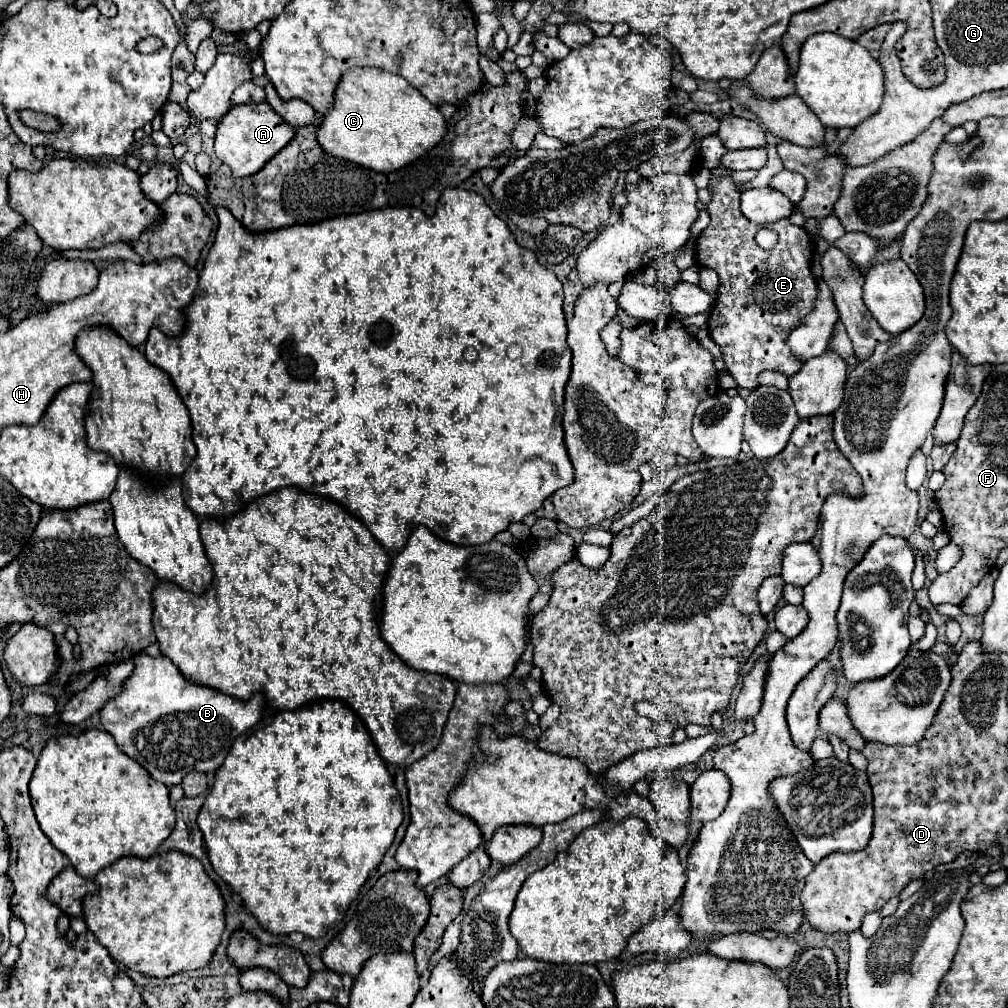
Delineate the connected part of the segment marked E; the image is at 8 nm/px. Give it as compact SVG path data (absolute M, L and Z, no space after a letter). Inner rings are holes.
M712 178L712 200L708 204L710 224L698 238L696 258L700 266L714 268L720 276L718 298L708 316L708 328L712 340L722 348L726 368L740 388L754 390L758 386L758 374L762 370L778 370L792 376L800 370L800 362L788 354L784 346L788 334L800 326L802 318L814 308L818 286L810 274L813 258L812 246L804 228L790 224L790 220L778 220L768 224L778 232L780 240L772 250L764 250L754 242L760 226L750 222L740 210L738 184L726 178ZM756 310L768 310L764 314L764 332L756 332Z

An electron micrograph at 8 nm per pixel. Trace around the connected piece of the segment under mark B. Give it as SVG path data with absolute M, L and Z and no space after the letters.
M142 652L134 662L134 674L122 694L100 710L100 720L104 730L114 736L118 748L166 786L180 784L192 770L218 770L232 742L258 724L266 712L262 692L254 692L242 702L216 688L190 682L166 656L152 658Z

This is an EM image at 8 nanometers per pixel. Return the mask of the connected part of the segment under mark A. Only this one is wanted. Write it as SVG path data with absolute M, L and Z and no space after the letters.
M268 102L260 104L238 104L228 110L228 114L218 122L214 138L214 154L222 164L230 166L234 176L256 174L270 158L274 158L288 142L294 138L294 130L280 118Z

